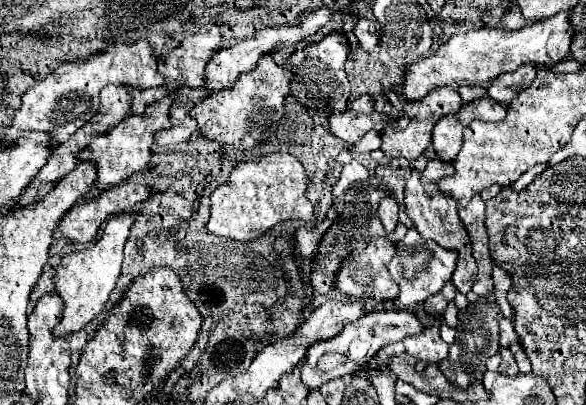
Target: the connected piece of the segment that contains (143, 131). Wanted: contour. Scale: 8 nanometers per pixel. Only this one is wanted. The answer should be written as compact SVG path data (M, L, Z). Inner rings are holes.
M165 97L151 105L147 105L149 113L129 113L123 117L123 121L119 121L115 127L107 129L101 135L95 135L91 145L87 149L83 149L79 153L79 159L91 159L97 163L99 171L97 171L97 185L99 189L109 189L113 185L123 183L125 179L129 179L129 175L133 175L135 171L143 169L149 165L149 157L151 157L151 143L153 143L153 133L159 129L167 129L171 127L171 117L169 117L169 103L163 103Z

